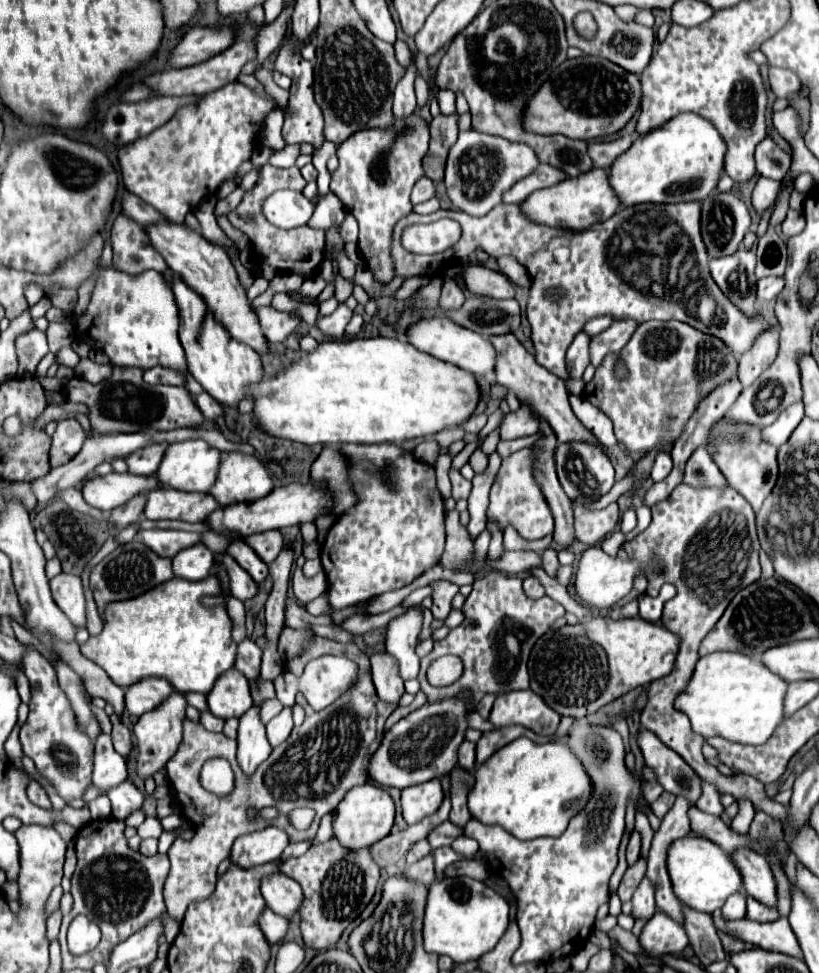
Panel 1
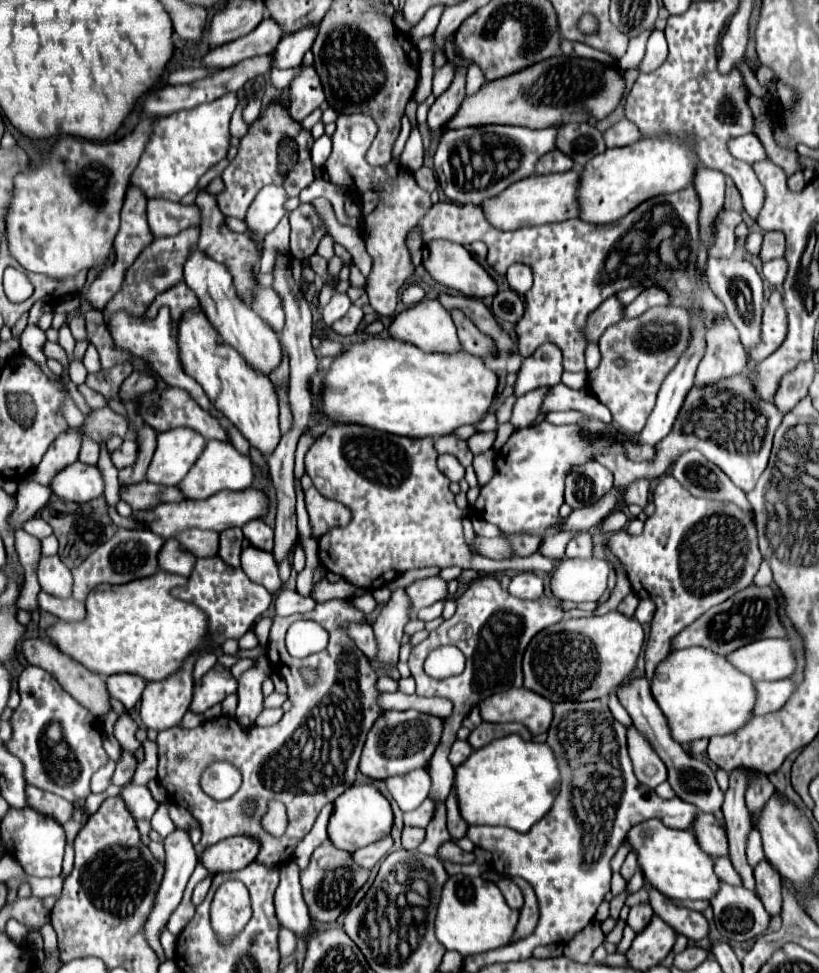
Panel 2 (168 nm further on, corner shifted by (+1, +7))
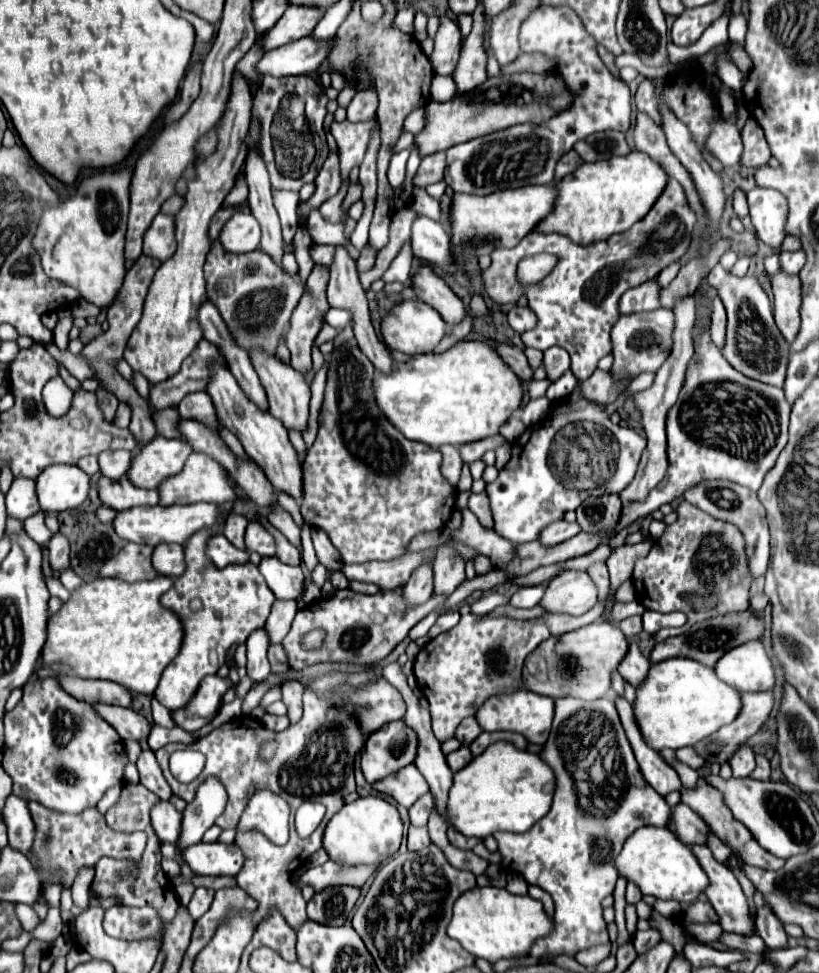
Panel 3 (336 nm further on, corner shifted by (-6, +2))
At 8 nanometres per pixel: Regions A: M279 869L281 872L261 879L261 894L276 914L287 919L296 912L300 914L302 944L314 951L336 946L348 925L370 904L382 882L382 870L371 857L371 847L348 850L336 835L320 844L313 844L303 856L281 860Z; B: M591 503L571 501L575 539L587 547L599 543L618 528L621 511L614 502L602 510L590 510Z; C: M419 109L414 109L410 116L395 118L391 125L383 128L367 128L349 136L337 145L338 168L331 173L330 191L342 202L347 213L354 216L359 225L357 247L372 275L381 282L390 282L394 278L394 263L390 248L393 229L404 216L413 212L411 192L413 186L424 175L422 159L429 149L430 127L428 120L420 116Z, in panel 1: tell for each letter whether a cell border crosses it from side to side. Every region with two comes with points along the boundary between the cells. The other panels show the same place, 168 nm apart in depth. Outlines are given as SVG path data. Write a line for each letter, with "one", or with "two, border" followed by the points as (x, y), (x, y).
A: two, border (280, 872), (291, 877), (301, 887), (302, 898), (297, 911)
B: one
C: one

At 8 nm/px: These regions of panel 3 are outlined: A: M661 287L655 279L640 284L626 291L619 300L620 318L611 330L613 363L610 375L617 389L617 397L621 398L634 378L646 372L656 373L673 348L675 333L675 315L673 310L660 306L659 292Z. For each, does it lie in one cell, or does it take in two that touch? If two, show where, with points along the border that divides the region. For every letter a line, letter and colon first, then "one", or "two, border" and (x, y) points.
A: two, border (660, 307), (648, 311), (620, 315)

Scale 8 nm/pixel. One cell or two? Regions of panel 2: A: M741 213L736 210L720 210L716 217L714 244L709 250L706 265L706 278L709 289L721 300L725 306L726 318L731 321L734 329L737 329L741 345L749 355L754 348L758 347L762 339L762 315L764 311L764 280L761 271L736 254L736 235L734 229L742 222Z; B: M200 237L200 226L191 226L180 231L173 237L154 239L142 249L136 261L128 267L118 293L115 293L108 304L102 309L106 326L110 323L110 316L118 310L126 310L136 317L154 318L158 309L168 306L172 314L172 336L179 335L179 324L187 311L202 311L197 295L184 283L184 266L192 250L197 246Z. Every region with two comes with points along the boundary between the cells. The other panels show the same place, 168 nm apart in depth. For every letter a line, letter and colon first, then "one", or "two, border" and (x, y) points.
A: two, border (736, 254), (727, 257), (709, 256)
B: two, border (183, 280), (163, 291), (148, 306), (143, 315)

